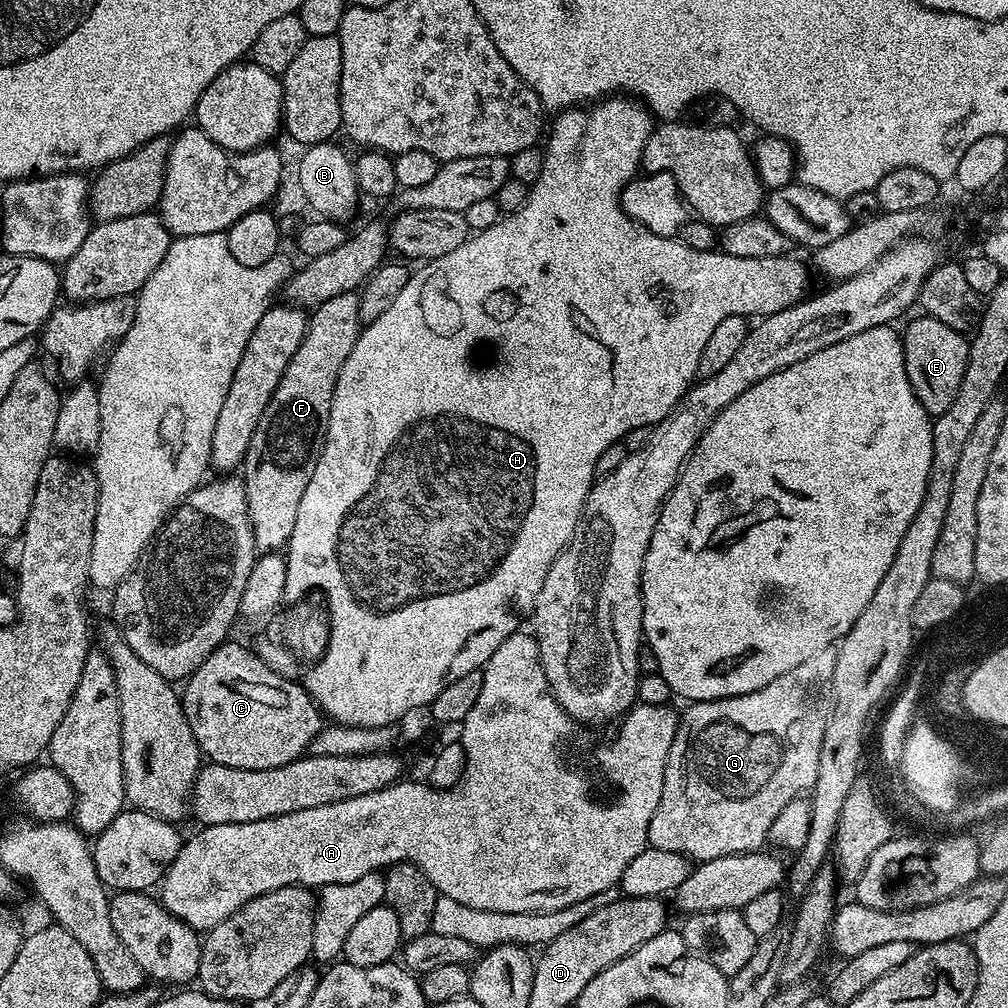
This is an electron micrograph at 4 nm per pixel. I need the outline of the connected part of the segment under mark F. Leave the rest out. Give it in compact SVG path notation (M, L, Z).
M347 292L311 309L302 346L294 350L290 366L286 366L278 386L274 386L274 394L270 394L270 402L266 402L266 410L262 410L262 418L258 418L258 430L250 438L250 450L246 450L242 465L246 506L257 553L280 552L294 534L298 505L302 494L306 494L306 486L310 486L314 466L324 448L334 386L342 362L350 358L350 350L354 350L354 342L360 336L359 305L359 295Z

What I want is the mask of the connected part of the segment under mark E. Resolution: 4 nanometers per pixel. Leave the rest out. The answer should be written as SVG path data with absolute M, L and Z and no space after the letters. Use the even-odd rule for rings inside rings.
M917 316L917 320L902 328L906 378L910 378L918 402L922 402L929 416L935 418L947 410L950 402L954 402L958 386L962 386L962 374L966 374L968 361L968 340L965 333L950 330L950 326L938 322L938 318Z

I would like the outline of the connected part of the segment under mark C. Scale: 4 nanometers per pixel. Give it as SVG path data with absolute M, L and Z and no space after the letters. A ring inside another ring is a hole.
M225 642L220 644L211 654L206 657L193 670L191 676L188 677L186 683L182 688L182 703L184 706L184 713L186 714L186 722L190 722L190 730L194 734L194 738L198 742L201 753L211 763L221 764L222 766L234 766L242 770L270 770L271 768L281 768L290 762L299 760L301 756L305 755L311 749L314 738L319 735L326 727L325 717L322 715L319 707L312 700L312 696L304 687L303 683L296 680L284 680L278 674L274 674L274 670L270 670L270 666L266 666L266 662L262 662L262 658L256 656L255 651L251 647L243 648L240 644L232 644L233 642Z

